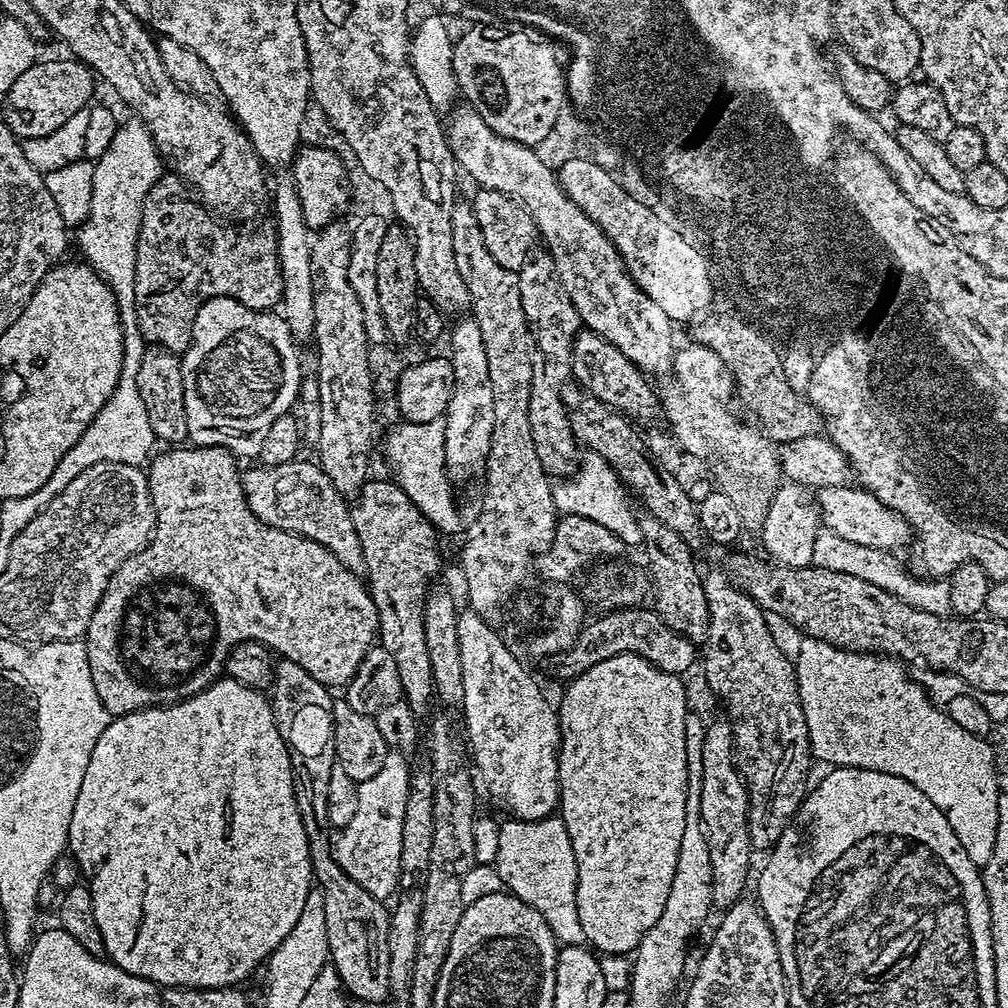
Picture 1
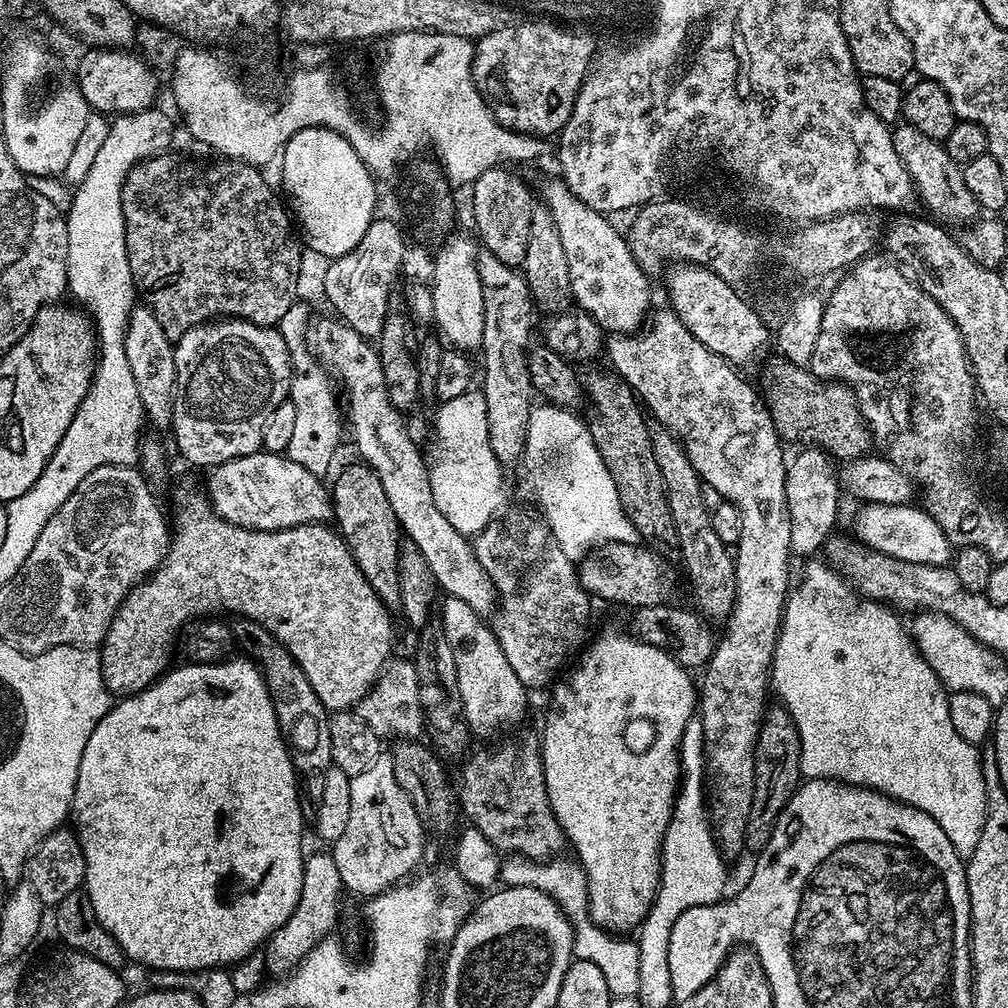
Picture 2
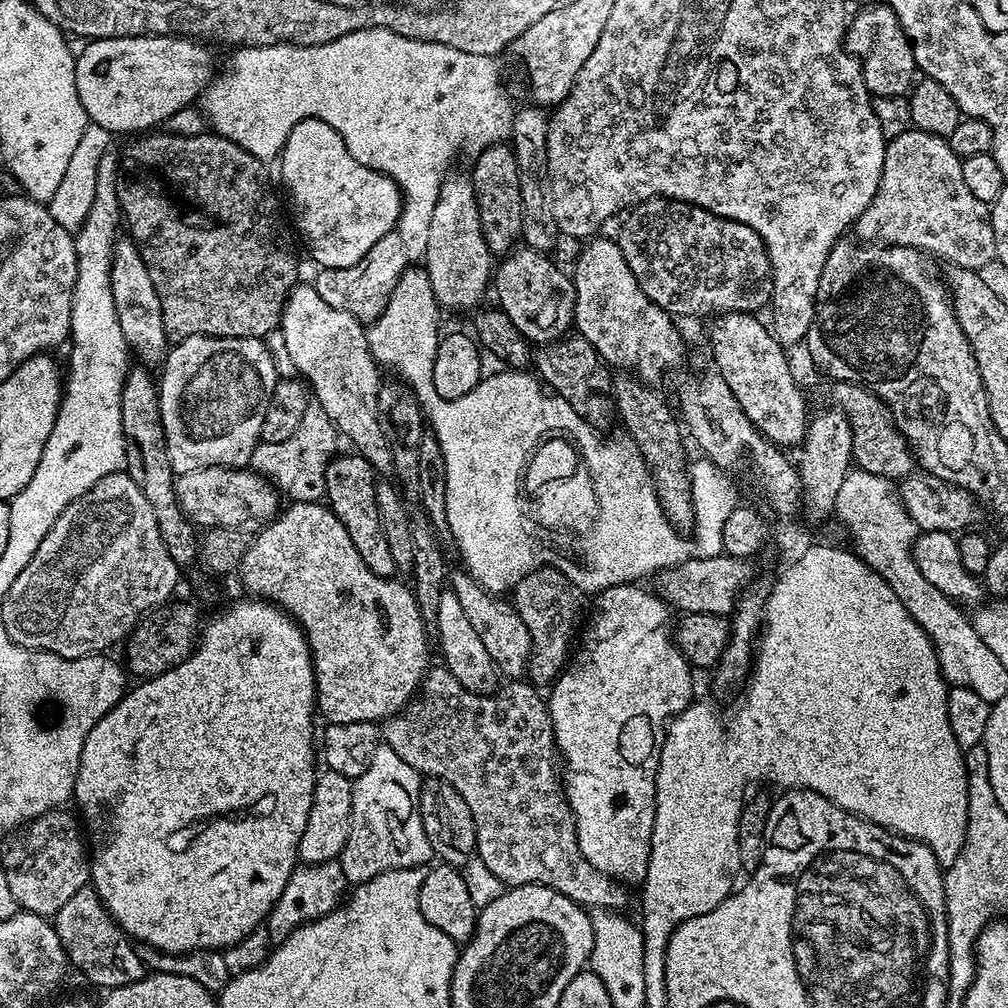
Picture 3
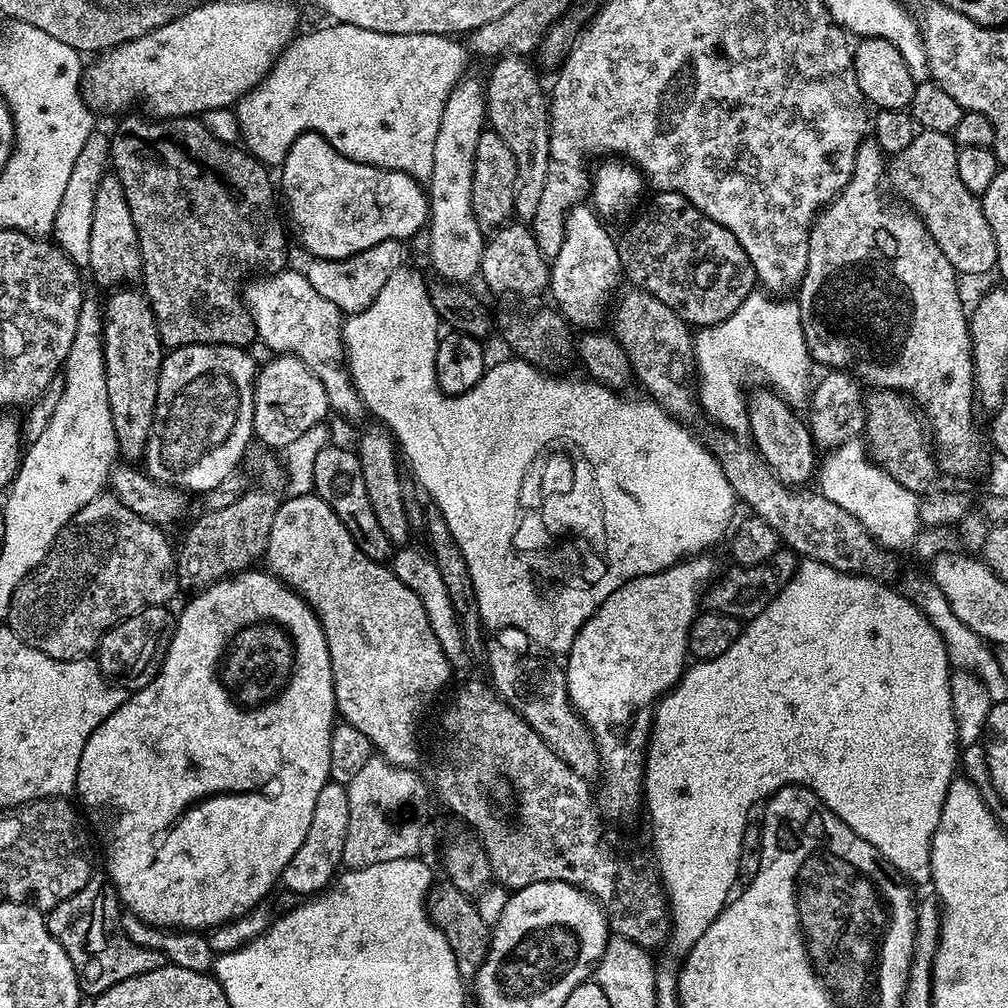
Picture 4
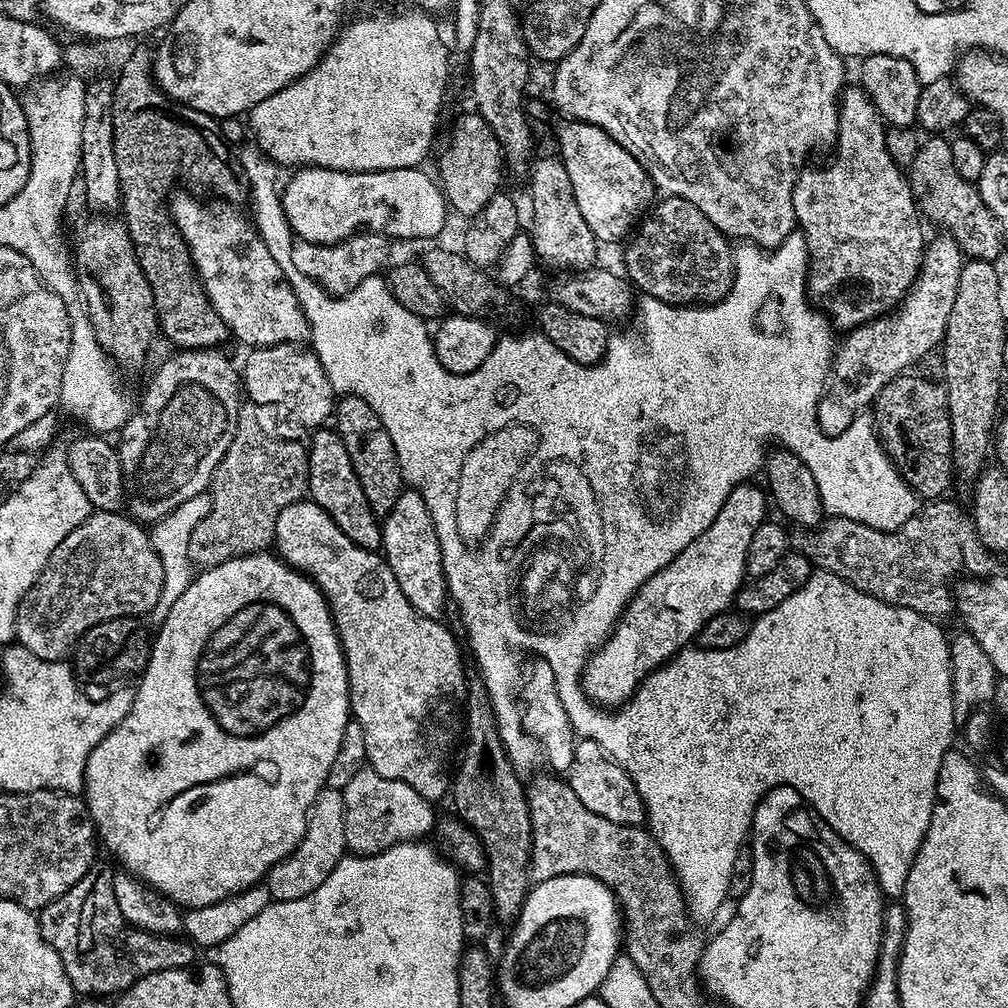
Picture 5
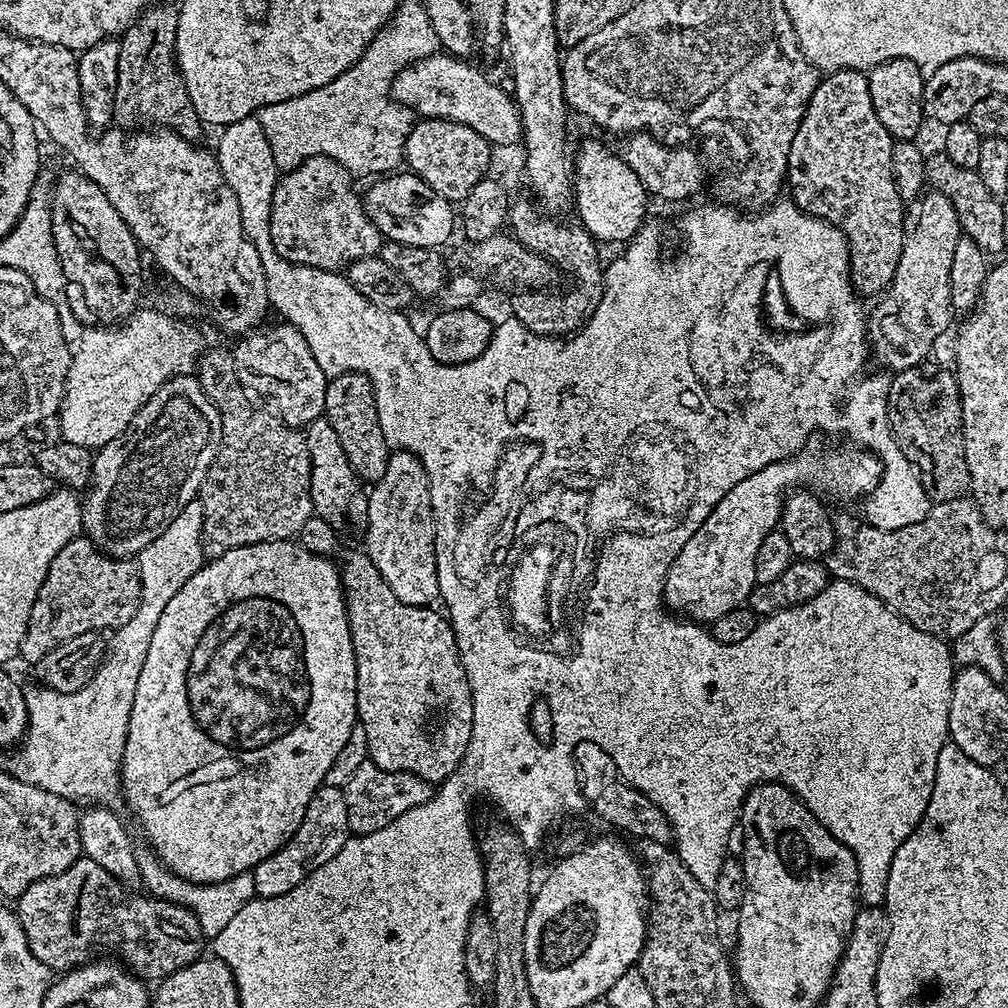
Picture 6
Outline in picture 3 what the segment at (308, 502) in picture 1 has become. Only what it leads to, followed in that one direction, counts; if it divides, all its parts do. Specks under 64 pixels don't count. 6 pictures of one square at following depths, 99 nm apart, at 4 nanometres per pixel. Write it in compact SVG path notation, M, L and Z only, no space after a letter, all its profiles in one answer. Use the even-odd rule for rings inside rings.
M247 467L203 468L182 472L175 477L175 485L176 502L180 504L184 515L192 524L204 530L240 530L244 528L243 524L251 520L271 521L281 511L282 496L276 485Z

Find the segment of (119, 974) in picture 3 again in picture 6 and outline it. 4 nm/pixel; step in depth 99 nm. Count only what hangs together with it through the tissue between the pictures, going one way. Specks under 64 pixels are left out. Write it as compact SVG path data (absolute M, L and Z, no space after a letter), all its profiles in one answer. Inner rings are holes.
M87 858L76 860L66 870L62 870L62 874L34 882L34 886L27 888L14 904L16 916L25 931L28 950L56 974L71 972L89 963L97 954L120 956L116 957L119 963L145 982L164 980L205 955L206 938L202 934L202 926L198 926L198 918L194 918L190 910L174 902L155 900L147 894L131 896L124 888L127 887L102 870L98 862Z

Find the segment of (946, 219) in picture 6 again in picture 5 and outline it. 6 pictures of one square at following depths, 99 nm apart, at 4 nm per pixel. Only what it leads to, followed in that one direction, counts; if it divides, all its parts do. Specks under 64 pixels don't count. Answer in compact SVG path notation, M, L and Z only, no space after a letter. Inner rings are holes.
M940 234L937 240L929 239L920 262L920 275L898 307L851 329L841 344L839 341L816 411L818 426L827 436L845 435L857 423L856 415L867 404L869 407L893 378L905 375L911 364L918 363L943 341L965 261L964 253L951 236Z

